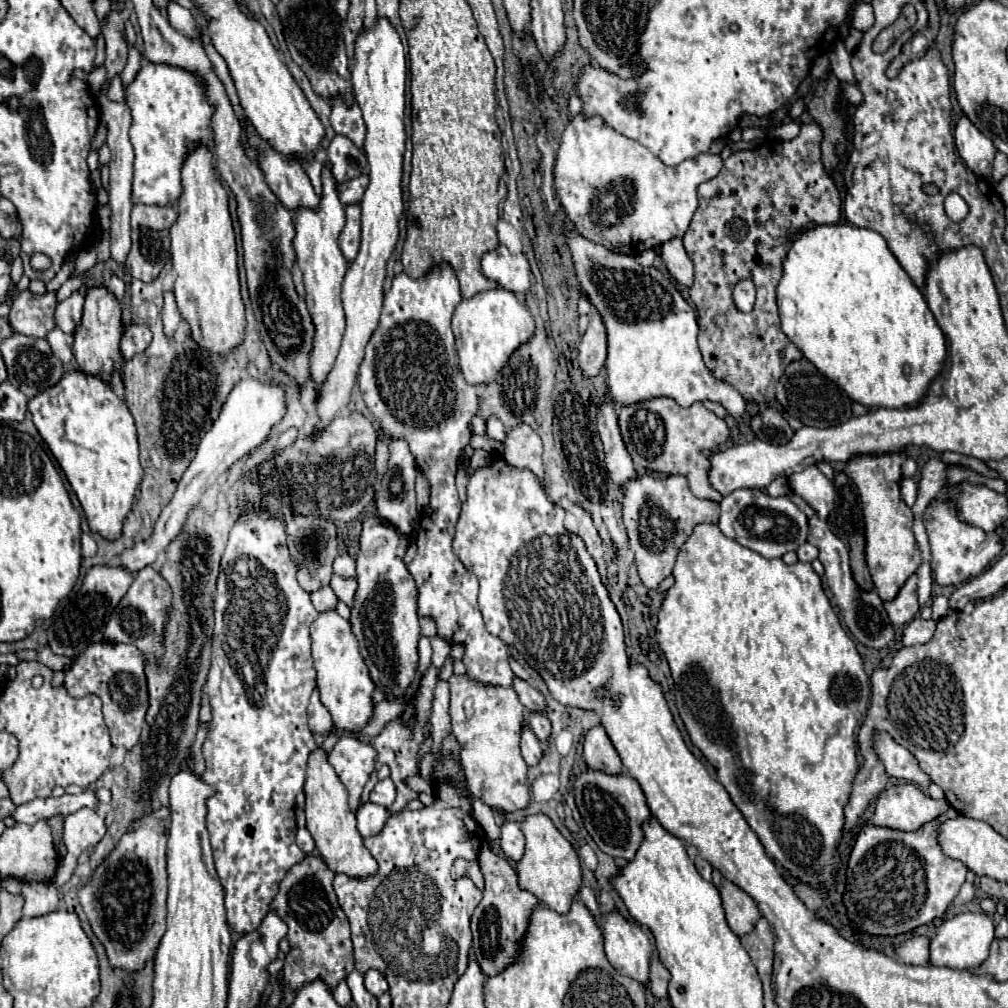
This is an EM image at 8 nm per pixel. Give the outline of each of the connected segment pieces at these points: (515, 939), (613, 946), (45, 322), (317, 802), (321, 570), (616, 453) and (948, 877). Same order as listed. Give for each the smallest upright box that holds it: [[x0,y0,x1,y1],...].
[[471,842,539,976],[603,912,651,984],[7,290,57,338],[305,748,377,878],[287,514,339,592],[597,398,635,488],[843,820,967,936]]

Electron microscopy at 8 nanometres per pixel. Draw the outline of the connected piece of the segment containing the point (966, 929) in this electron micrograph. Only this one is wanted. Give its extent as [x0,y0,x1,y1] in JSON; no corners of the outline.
[929,914,995,970]

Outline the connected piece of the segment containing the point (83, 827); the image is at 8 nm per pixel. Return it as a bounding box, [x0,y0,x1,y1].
[57,808,105,880]

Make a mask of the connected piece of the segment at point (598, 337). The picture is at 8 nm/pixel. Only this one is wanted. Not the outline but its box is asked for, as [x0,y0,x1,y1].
[579,310,607,378]

